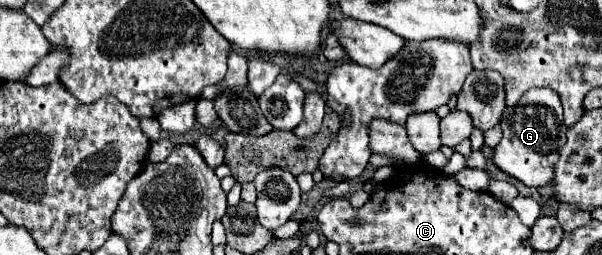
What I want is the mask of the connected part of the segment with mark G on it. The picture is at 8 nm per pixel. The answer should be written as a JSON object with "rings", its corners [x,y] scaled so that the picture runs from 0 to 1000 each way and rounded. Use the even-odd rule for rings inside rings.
{"rings":[[[879,349],[859,412],[839,420],[832,451],[836,537],[822,576],[819,639],[852,702],[875,733],[902,733],[915,718],[915,655],[929,624],[929,584],[939,561],[942,498],[935,482],[935,427],[929,380],[915,349]]]}

